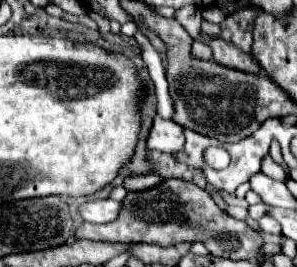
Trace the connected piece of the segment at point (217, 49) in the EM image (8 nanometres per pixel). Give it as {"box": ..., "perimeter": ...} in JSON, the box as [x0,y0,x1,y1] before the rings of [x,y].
{"box":[207,39,261,75],"perimeter":[[[211,39],[211,41],[207,41],[207,45],[211,45],[211,49],[213,49],[215,63],[225,65],[229,69],[253,73],[253,75],[261,73],[261,67],[255,63],[255,59],[249,53],[239,51],[235,45],[229,45],[229,43],[221,41],[221,39]]]}

